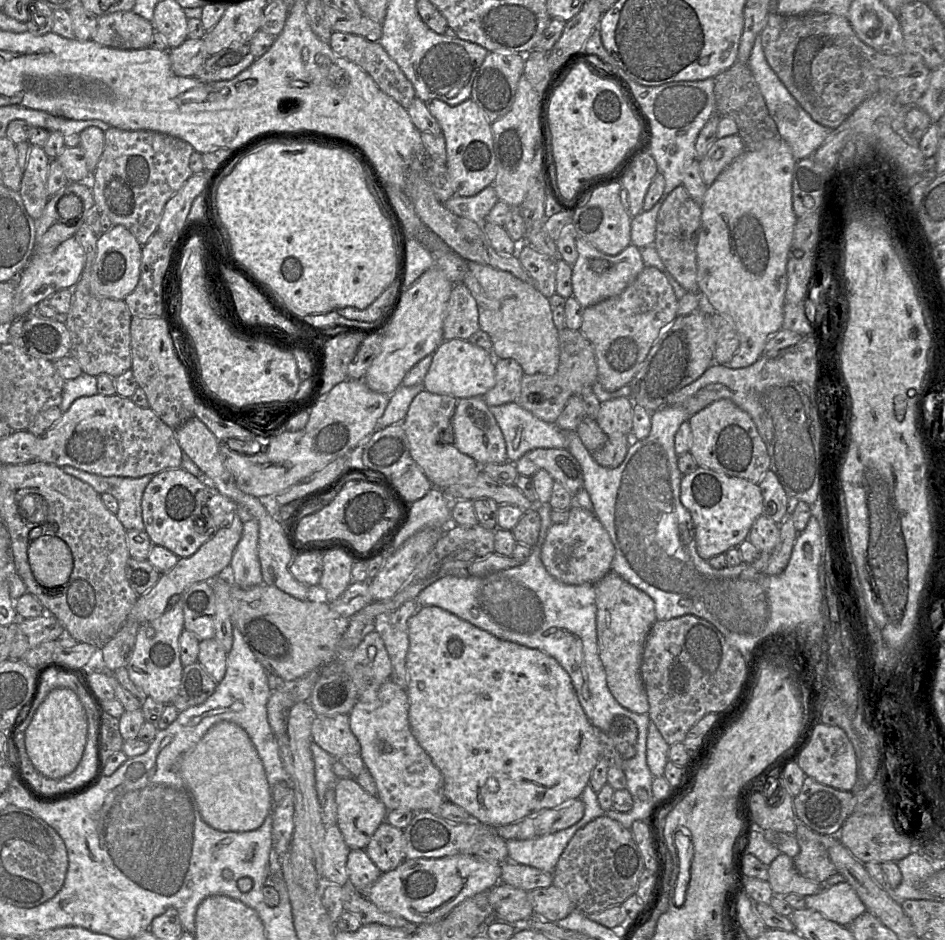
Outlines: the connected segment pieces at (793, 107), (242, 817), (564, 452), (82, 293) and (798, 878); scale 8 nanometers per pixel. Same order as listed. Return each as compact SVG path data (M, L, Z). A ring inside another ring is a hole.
M760 35L756 39L754 56L751 59L752 63L748 63L748 66L758 84L769 114L776 123L782 139L790 146L796 161L812 156L827 137L829 137L833 129L825 127L813 120L810 114L791 95L767 62Z
M233 722L214 724L194 747L181 755L176 771L194 796L202 819L217 830L255 830L273 811L263 763L247 732Z
M538 448L525 453L515 463L521 476L532 477L539 470L546 470L573 496L584 488L580 464L567 449Z
M83 223L74 235L85 252L85 264L80 278L72 290L72 300L68 313L63 321L70 333L70 355L79 363L83 373L97 377L107 374L114 379L132 367L130 324L132 316L124 300L109 299L95 296L91 293L91 276L97 253L97 236L90 227Z
M780 853L768 865L768 882L774 894L795 893L802 896L818 894L823 885L803 877L796 869L793 858Z

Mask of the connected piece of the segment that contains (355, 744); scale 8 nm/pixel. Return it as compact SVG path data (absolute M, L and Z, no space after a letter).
M349 715L313 716L312 741L339 759L346 754L360 754L361 745L350 728Z

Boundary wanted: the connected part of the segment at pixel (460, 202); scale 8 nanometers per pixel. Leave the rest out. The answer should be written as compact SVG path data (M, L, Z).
M489 185L474 196L454 195L442 203L452 213L483 225L486 216L498 201L494 186Z

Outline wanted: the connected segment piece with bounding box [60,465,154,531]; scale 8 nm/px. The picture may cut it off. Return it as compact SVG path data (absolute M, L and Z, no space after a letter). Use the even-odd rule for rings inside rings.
M69 465L60 468L66 474L89 484L99 494L107 493L114 496L119 505L116 516L125 530L145 530L142 516L142 497L147 485L154 476L153 474L147 474L140 478L131 478L122 476L101 476Z

